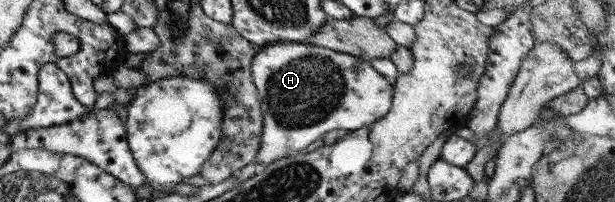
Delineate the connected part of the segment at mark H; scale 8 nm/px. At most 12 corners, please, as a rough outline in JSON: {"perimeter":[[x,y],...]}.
{"perimeter":[[265,45],[250,75],[257,170],[381,118],[392,85],[362,58]]}

